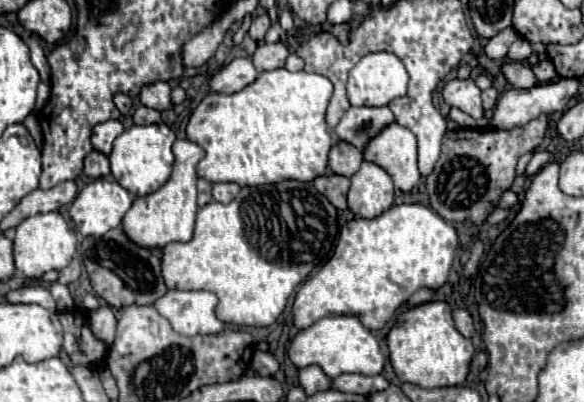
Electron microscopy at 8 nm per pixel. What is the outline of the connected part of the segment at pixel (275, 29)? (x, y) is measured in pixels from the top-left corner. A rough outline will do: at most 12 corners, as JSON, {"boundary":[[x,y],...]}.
{"boundary":[[276,22],[267,31],[262,43],[284,42],[286,37]]}

